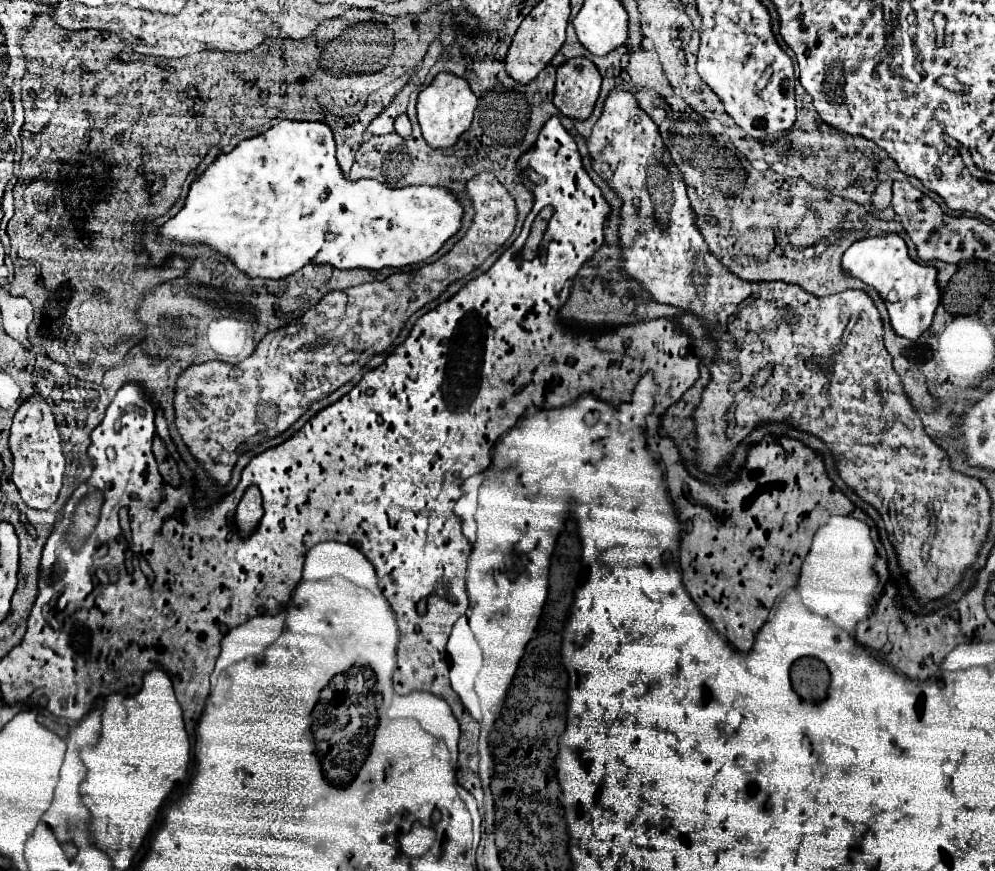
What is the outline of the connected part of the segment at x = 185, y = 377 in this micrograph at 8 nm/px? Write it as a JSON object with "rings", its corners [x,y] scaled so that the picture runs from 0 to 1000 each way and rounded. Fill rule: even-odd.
{"rings":[[[481,199],[477,206],[471,206],[469,222],[475,228],[477,235],[477,251],[469,270],[439,302],[425,304],[419,313],[397,313],[385,323],[377,325],[365,325],[359,330],[351,330],[347,334],[333,334],[329,336],[319,350],[315,350],[311,357],[307,357],[305,364],[294,366],[286,375],[270,382],[258,398],[258,403],[248,410],[246,414],[232,419],[224,414],[206,414],[196,417],[188,421],[176,437],[176,488],[184,504],[184,509],[190,513],[196,529],[208,541],[208,545],[214,550],[216,557],[228,557],[232,550],[234,534],[240,527],[240,515],[254,502],[254,499],[268,499],[276,502],[284,497],[288,490],[292,490],[315,460],[321,460],[347,442],[351,435],[357,433],[357,428],[379,405],[389,401],[401,380],[405,378],[407,369],[427,352],[431,346],[439,343],[453,323],[461,323],[467,316],[471,316],[477,307],[481,307],[495,288],[499,288],[516,268],[520,256],[520,238],[518,228],[510,222],[510,217],[497,206],[495,199]]]}

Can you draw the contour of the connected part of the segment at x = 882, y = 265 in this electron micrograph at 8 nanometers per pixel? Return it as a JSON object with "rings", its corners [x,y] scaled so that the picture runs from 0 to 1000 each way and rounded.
{"rings":[[[904,270],[871,272],[859,277],[845,295],[845,307],[855,318],[861,318],[875,327],[889,346],[895,375],[902,385],[912,389],[922,389],[930,378],[934,378],[940,355],[944,350],[944,330],[940,320],[940,307],[926,304],[918,300],[912,290],[912,281]]]}

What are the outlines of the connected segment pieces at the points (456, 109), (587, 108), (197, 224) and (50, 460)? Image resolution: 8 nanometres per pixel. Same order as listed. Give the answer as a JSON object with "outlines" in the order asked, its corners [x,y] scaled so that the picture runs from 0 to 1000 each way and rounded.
{"outlines":[[[[441,84],[439,91],[421,107],[421,116],[419,116],[423,155],[429,162],[429,166],[433,166],[437,171],[455,169],[459,164],[459,160],[471,148],[477,123],[479,123],[479,111],[471,102],[471,95],[467,91],[457,88],[453,84]]],[[[574,68],[560,79],[558,123],[572,137],[590,137],[604,104],[604,86],[596,70]]],[[[282,139],[276,146],[272,146],[268,153],[258,155],[254,160],[246,160],[242,162],[232,176],[228,178],[220,178],[216,183],[216,187],[210,189],[210,194],[192,212],[192,219],[188,224],[186,238],[174,249],[170,251],[164,261],[162,261],[162,274],[172,274],[180,281],[208,281],[224,293],[228,293],[230,297],[234,297],[234,302],[248,313],[250,318],[264,318],[264,320],[284,320],[296,311],[301,311],[303,307],[311,304],[311,302],[329,302],[337,309],[385,309],[385,307],[407,307],[407,304],[415,304],[415,302],[423,302],[429,295],[437,293],[447,277],[451,277],[463,261],[463,249],[465,249],[465,235],[463,231],[457,226],[457,222],[451,215],[441,215],[441,212],[409,212],[409,215],[389,215],[387,210],[381,210],[377,206],[361,206],[361,208],[351,208],[345,203],[341,187],[337,183],[337,162],[335,162],[335,153],[333,148],[323,141],[311,141],[311,139]]],[[[41,451],[27,456],[17,470],[13,479],[9,513],[15,532],[13,555],[17,557],[23,575],[33,584],[49,584],[57,575],[63,555],[63,520],[53,470]]]]}

